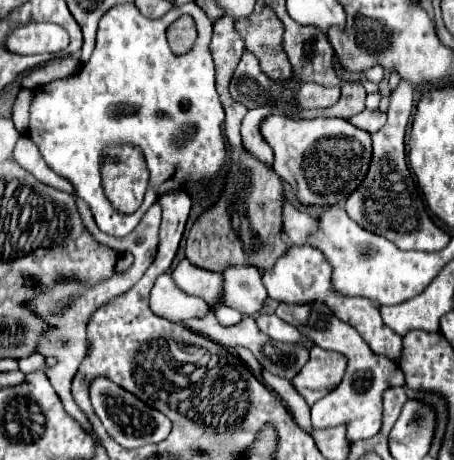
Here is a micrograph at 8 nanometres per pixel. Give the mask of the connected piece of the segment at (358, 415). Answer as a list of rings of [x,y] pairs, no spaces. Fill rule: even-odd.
[[[319,302],[305,304],[305,306],[279,304],[275,314],[279,318],[287,320],[289,324],[295,324],[295,328],[299,328],[299,332],[303,332],[303,336],[311,338],[323,350],[333,350],[347,358],[347,370],[345,370],[343,382],[339,384],[335,396],[333,396],[333,404],[331,404],[331,408],[317,408],[317,412],[311,412],[313,426],[327,428],[327,426],[343,424],[347,428],[349,442],[365,440],[376,435],[382,426],[381,394],[383,394],[383,390],[387,390],[387,386],[405,386],[405,377],[397,378],[397,383],[394,382],[394,384],[391,380],[395,372],[401,372],[399,364],[387,356],[375,354],[355,328],[351,328],[345,322],[341,322],[339,318],[335,318],[335,314],[331,314],[331,310],[327,310],[327,306],[321,306]],[[347,328],[351,328],[351,330],[347,330]]]

